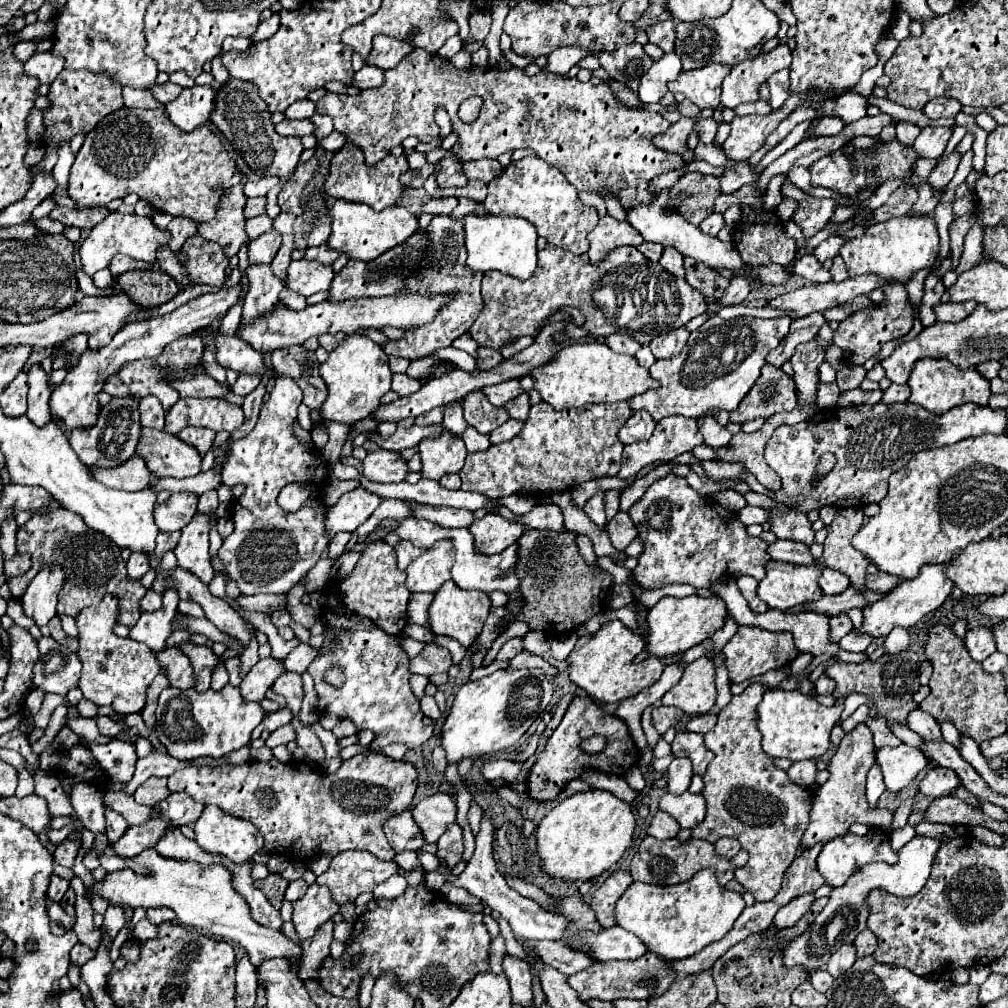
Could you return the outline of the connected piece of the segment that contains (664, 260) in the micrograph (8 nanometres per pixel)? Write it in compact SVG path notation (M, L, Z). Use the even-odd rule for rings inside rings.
M665 248L659 264L667 272L671 272L673 276L679 276L681 278L685 274L685 270L683 270L683 254L681 252L675 252L675 248Z

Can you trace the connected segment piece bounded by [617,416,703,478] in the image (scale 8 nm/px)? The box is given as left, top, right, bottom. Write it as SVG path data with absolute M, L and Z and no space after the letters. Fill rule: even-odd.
M667 416L661 422L657 422L657 428L653 432L653 436L649 440L643 442L635 442L623 448L623 462L621 462L621 470L619 470L619 478L629 478L633 474L639 474L643 468L651 466L657 460L673 460L683 452L693 450L695 446L703 444L703 436L699 436L699 428L697 428L697 420L685 418L685 416Z

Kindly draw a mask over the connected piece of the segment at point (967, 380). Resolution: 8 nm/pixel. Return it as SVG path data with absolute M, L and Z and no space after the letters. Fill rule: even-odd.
M945 358L919 360L909 376L909 386L911 386L909 402L927 408L933 414L943 414L943 412L947 412L959 404L967 404L967 402L973 402L977 406L987 406L987 400L991 396L989 380L985 380L975 368L959 370Z

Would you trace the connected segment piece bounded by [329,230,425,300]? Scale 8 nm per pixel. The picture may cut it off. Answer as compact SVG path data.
M419 230L415 236L411 236L411 240L407 240L407 244L399 244L391 248L373 262L349 260L345 268L335 274L329 288L329 298L345 300L345 298L363 298L363 296L393 296L405 292L405 276L407 272L411 272L411 264L417 264L419 252L423 252L423 244L425 244L425 232Z

